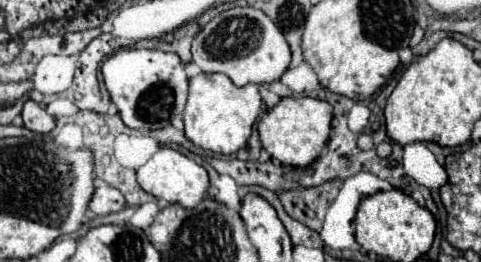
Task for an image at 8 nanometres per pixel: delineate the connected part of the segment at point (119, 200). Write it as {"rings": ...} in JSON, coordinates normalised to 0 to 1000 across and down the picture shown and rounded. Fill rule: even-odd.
{"rings":[[[212,710],[212,718],[200,718],[183,790],[183,817],[189,832],[220,824],[233,809],[249,809],[262,786],[266,786],[266,771],[249,725],[233,718],[233,710]]]}

